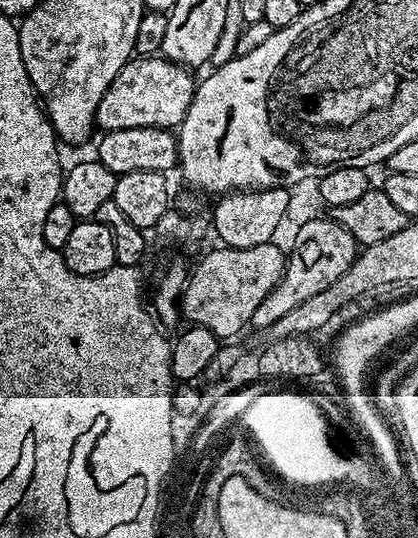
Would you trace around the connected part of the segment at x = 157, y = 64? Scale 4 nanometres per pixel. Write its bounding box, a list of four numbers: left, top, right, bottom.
[94,54,196,133]

